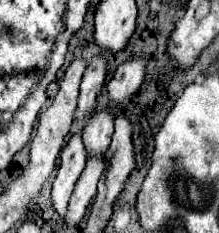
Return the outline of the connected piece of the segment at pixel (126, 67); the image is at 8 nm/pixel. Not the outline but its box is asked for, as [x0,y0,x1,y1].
[106,56,146,106]

